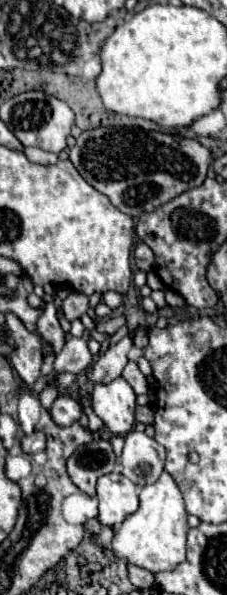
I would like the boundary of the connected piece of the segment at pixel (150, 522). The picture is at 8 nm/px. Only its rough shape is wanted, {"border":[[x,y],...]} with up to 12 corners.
{"border":[[164,471],[114,535],[152,573],[186,559],[182,493]]}

